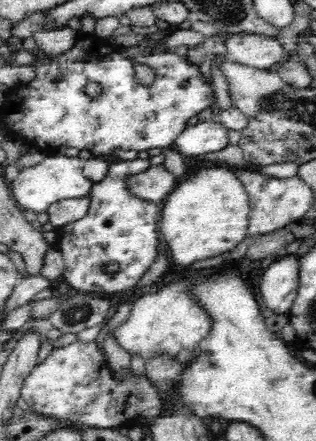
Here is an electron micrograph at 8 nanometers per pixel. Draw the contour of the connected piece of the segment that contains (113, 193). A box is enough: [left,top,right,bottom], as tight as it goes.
[55,158,160,295]

